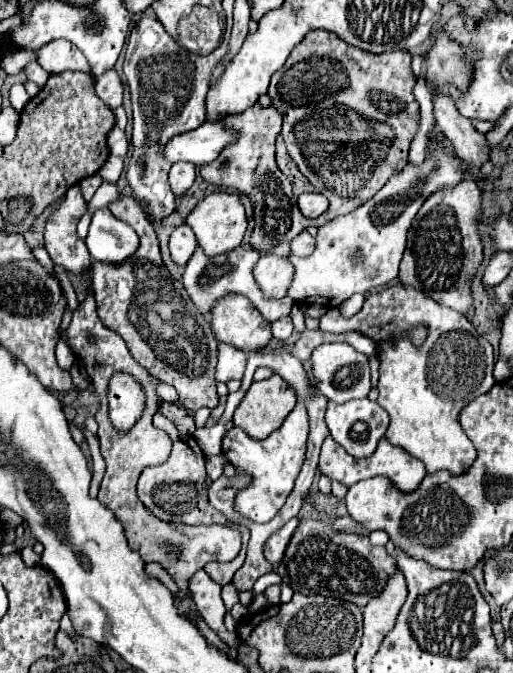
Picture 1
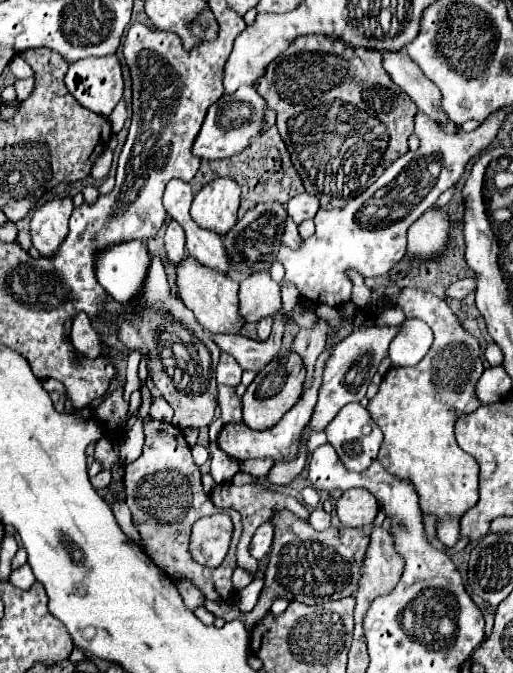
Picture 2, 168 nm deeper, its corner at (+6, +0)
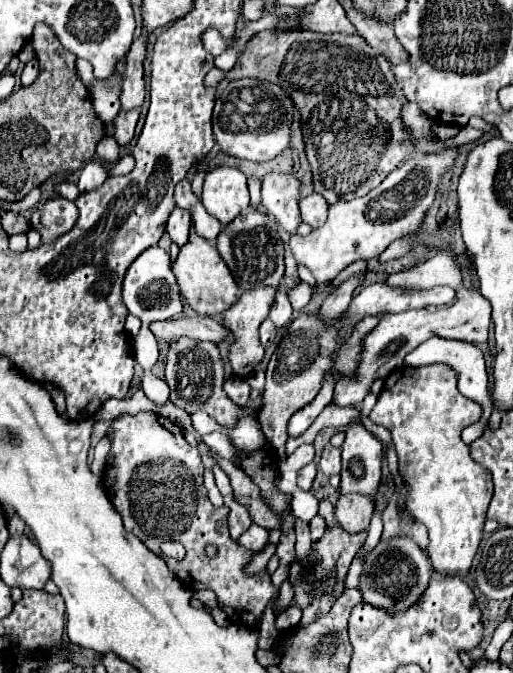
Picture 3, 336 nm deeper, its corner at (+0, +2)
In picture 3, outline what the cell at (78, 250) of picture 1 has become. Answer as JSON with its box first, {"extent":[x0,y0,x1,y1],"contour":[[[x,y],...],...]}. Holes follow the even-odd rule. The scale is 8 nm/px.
{"extent":[30,196,78,240],"contour":[[[56,196],[56,198],[46,200],[40,206],[40,214],[38,214],[38,208],[34,210],[30,224],[32,228],[36,228],[38,224],[38,232],[42,234],[42,240],[54,240],[66,234],[68,230],[72,230],[76,218],[78,218],[76,204],[66,198]]]}

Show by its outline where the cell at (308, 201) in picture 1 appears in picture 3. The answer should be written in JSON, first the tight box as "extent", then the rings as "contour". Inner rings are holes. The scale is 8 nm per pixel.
{"extent":[300,192,328,228],"contour":[[[314,192],[300,200],[300,212],[306,224],[310,224],[312,228],[320,228],[328,218],[328,204],[320,194]]]}

